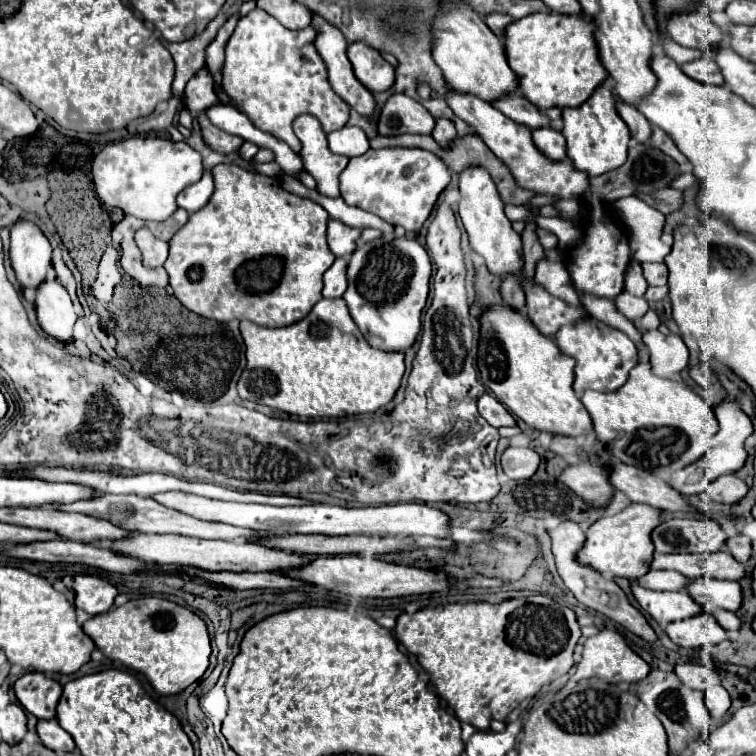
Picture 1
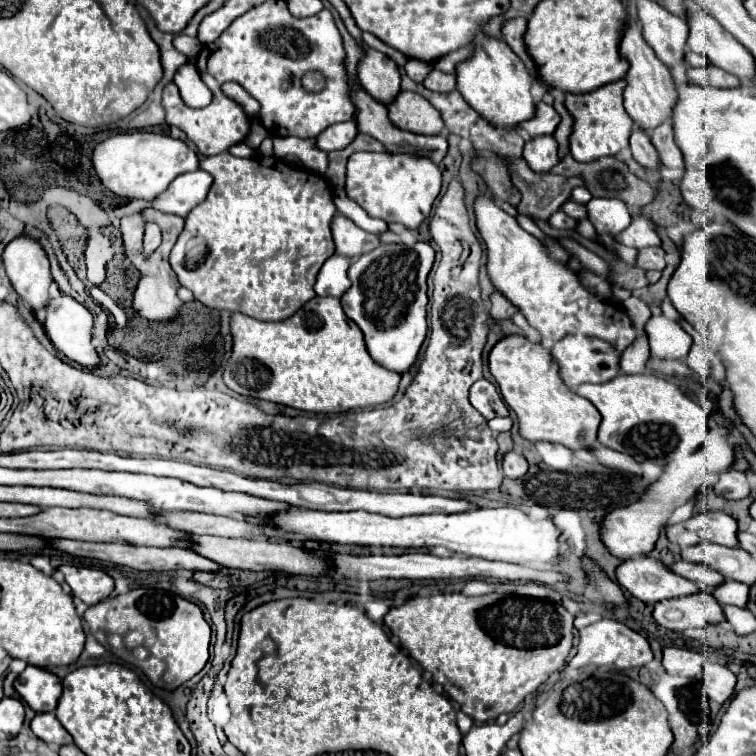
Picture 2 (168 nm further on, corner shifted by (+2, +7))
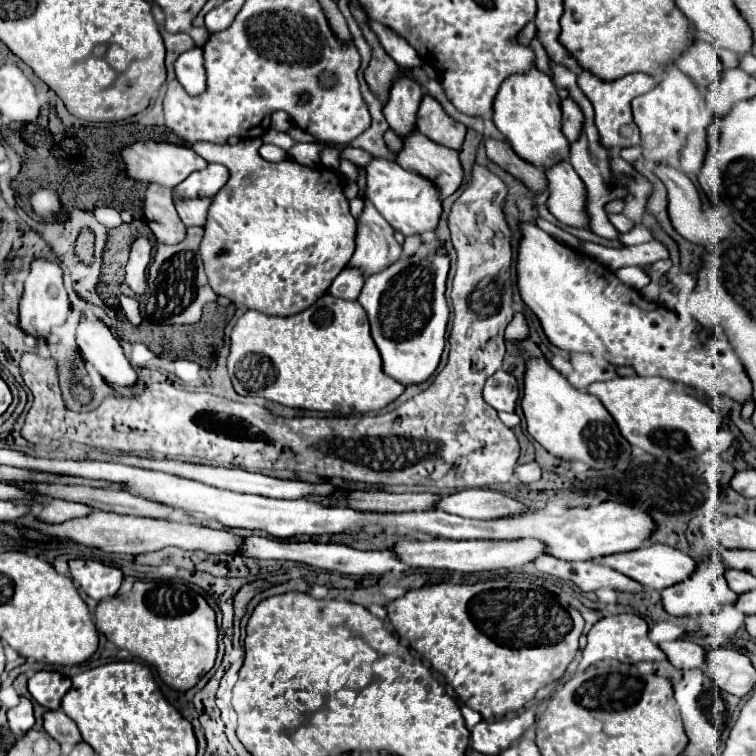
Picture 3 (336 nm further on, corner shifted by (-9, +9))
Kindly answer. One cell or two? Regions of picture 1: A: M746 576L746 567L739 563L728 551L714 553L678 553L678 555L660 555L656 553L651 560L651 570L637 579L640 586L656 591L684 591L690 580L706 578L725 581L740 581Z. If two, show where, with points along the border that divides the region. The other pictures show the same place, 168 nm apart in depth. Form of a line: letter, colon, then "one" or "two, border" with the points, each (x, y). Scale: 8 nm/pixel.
A: two, border (651, 570), (676, 570), (689, 580)

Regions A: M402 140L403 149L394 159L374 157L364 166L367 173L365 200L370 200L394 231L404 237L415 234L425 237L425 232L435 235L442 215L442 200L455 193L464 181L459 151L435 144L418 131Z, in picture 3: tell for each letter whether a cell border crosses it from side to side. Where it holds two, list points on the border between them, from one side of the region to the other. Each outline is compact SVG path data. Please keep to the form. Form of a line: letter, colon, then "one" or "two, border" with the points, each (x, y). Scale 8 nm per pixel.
A: two, border (393, 160), (401, 166), (425, 177), (435, 187), (435, 191), (441, 201)

